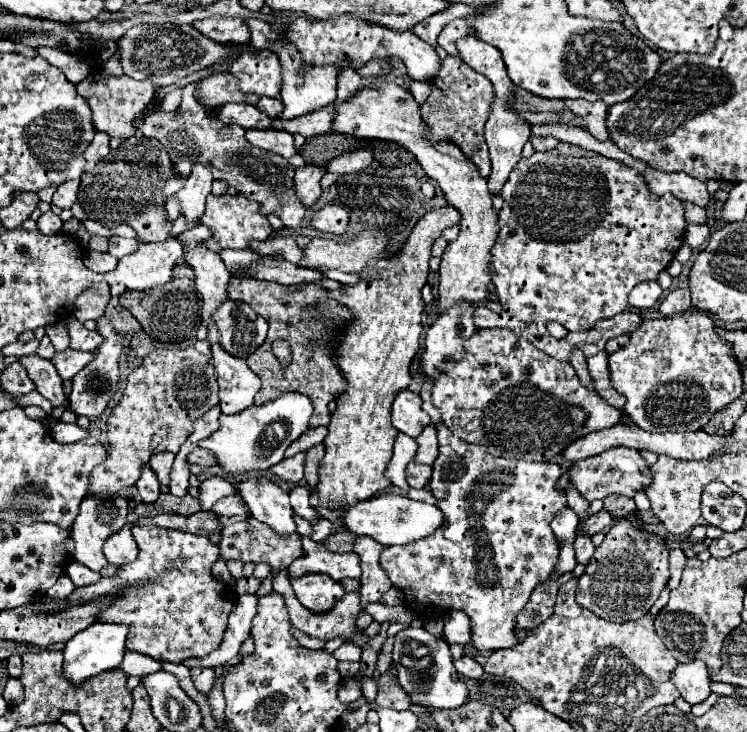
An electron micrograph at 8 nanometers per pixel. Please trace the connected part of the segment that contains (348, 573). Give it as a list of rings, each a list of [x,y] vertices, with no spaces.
[[[302,538],[302,550],[302,556],[290,564],[290,578],[302,576],[306,572],[322,572],[334,580],[360,578],[360,556],[356,552],[328,552],[324,544],[318,544],[312,538]]]

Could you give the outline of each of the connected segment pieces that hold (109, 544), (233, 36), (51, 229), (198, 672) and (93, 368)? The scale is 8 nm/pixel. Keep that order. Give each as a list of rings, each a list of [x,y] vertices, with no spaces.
[[[124,526],[120,532],[112,534],[104,544],[104,556],[110,564],[128,564],[138,556],[136,540],[130,534],[130,528]]]
[[[206,18],[206,20],[196,20],[192,26],[218,44],[250,42],[250,34],[242,18]]]
[[[48,210],[48,212],[44,212],[44,214],[40,216],[40,220],[38,220],[38,230],[40,230],[42,234],[56,234],[56,232],[62,230],[62,218],[60,218],[58,214],[54,214],[52,210]]]
[[[192,668],[192,680],[194,680],[194,686],[198,692],[202,694],[208,694],[214,680],[216,680],[216,674],[212,668]]]
[[[106,318],[98,320],[98,332],[104,336],[104,344],[96,350],[96,360],[90,362],[84,370],[80,370],[76,374],[76,378],[72,378],[72,394],[70,394],[70,404],[72,410],[78,416],[88,416],[88,418],[96,418],[98,414],[104,412],[104,408],[108,406],[112,394],[118,388],[118,356],[122,352],[122,336],[114,332],[112,324]]]

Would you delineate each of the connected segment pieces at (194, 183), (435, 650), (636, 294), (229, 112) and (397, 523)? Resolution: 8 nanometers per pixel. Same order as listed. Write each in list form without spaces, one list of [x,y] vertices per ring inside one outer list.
[[[194,164],[186,186],[176,194],[182,204],[182,214],[188,218],[190,228],[194,228],[198,224],[198,218],[204,214],[204,202],[212,190],[212,180],[214,178],[208,166]]]
[[[404,628],[394,636],[394,650],[392,650],[392,660],[398,664],[398,680],[400,686],[406,690],[406,694],[412,698],[414,704],[428,704],[434,708],[456,708],[460,704],[464,704],[468,700],[468,688],[466,684],[458,678],[458,672],[452,664],[452,656],[450,656],[450,648],[446,644],[446,640],[432,636],[430,632],[426,632],[424,628]]]
[[[656,280],[640,282],[640,286],[634,286],[634,290],[630,294],[630,306],[634,306],[634,308],[652,308],[658,302],[660,296],[662,296],[662,288]]]
[[[224,104],[218,112],[218,118],[226,124],[242,126],[244,130],[260,130],[272,126],[272,118],[250,104]]]
[[[384,492],[376,498],[362,500],[356,506],[340,508],[338,512],[342,516],[344,530],[348,530],[356,536],[372,536],[374,540],[378,540],[384,546],[408,544],[418,538],[424,538],[424,536],[432,534],[442,522],[442,514],[434,504],[410,500],[408,496],[396,494],[396,492]]]

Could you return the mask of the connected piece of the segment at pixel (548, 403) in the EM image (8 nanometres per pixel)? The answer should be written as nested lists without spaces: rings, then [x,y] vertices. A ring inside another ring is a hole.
[[[488,328],[488,330],[476,330],[476,334],[472,338],[468,338],[466,342],[466,356],[452,368],[452,370],[446,370],[440,378],[440,382],[434,384],[432,388],[432,404],[440,410],[442,414],[442,422],[462,440],[462,442],[468,442],[468,444],[476,444],[476,446],[482,446],[486,452],[490,452],[492,456],[516,456],[518,452],[526,458],[526,460],[556,460],[556,462],[562,462],[562,452],[572,444],[576,442],[578,438],[590,434],[590,432],[598,432],[598,430],[604,430],[604,428],[610,428],[614,426],[616,422],[620,422],[620,410],[610,406],[608,402],[604,402],[596,392],[584,388],[574,372],[574,368],[570,366],[570,362],[560,362],[552,356],[548,356],[546,352],[534,348],[530,342],[526,340],[518,340],[518,336],[508,330],[508,328]]]

